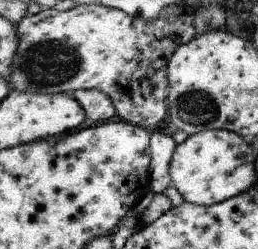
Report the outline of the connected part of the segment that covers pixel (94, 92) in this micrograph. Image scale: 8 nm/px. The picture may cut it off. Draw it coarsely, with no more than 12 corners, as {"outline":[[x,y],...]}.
{"outline":[[98,89],[72,96],[84,107],[89,124],[117,115],[113,101]]}

